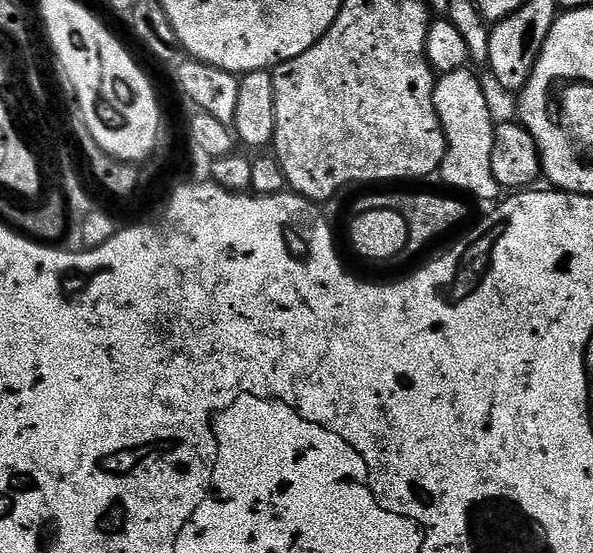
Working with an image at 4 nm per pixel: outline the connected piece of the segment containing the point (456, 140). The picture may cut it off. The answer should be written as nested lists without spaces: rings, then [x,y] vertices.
[[[471,67],[459,68],[443,73],[436,82],[434,110],[438,114],[446,138],[446,154],[439,166],[438,176],[448,183],[445,185],[449,189],[469,197],[477,196],[480,200],[496,202],[502,196],[502,189],[498,178],[494,178],[492,165],[496,124],[494,119],[492,120],[488,96],[484,93],[479,78],[472,71]]]

